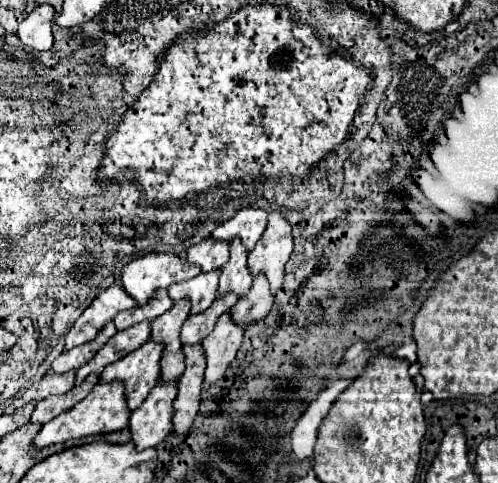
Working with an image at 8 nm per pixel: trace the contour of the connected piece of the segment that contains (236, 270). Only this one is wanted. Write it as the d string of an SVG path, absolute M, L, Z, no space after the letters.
M240 238L230 242L230 260L222 266L220 294L234 292L244 296L252 286L252 274L248 270L248 250L244 250Z

